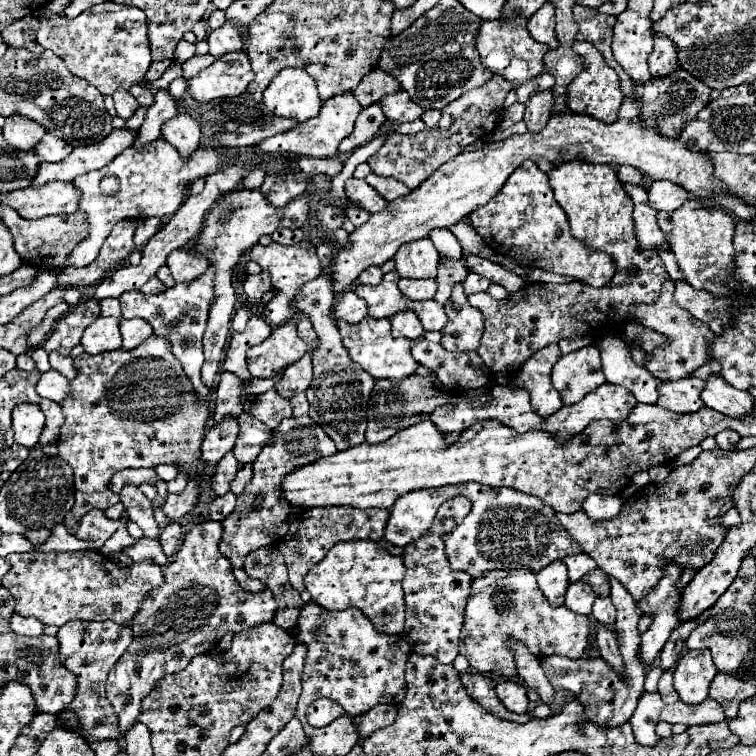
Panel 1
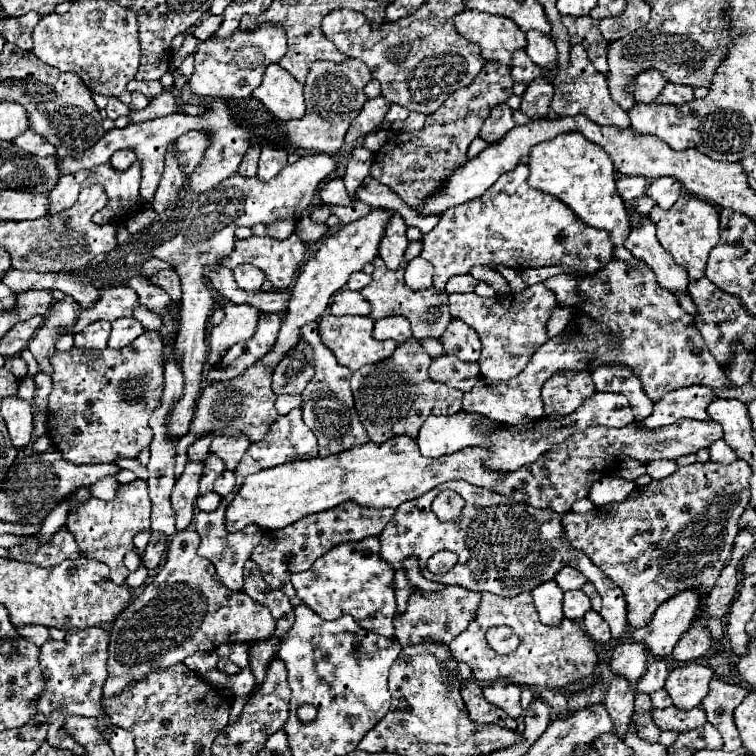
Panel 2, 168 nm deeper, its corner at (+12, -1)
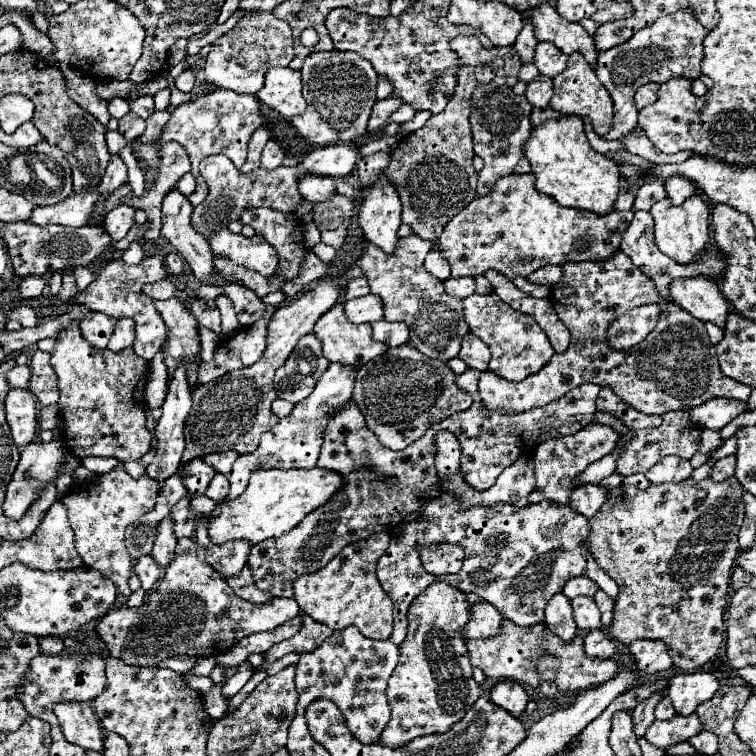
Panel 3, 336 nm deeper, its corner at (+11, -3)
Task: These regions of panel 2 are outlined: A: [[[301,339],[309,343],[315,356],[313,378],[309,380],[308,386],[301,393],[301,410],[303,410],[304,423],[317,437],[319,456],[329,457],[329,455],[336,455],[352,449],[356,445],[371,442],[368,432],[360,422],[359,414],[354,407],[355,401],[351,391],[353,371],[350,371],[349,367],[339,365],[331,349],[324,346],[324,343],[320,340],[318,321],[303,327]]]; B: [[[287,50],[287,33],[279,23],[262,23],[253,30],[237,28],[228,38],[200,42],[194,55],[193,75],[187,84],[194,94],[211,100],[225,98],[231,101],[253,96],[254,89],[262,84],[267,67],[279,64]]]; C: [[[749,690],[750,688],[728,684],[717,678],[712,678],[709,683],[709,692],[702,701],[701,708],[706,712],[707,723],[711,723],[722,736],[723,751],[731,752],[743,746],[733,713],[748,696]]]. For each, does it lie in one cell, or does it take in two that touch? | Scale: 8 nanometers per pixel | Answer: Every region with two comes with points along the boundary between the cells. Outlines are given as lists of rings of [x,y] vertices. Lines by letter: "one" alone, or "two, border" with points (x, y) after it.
A: one
B: one
C: one

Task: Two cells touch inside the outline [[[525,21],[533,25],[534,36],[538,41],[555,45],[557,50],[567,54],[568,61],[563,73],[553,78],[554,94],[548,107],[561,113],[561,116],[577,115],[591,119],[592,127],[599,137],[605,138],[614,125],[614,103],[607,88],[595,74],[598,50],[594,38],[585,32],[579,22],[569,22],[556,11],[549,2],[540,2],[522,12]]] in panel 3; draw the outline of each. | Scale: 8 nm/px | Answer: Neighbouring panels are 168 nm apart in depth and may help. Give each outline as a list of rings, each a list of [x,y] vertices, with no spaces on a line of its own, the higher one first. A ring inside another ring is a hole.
[[[540,2],[530,6],[522,12],[525,21],[533,25],[534,36],[538,41],[546,41],[555,45],[557,50],[571,55],[579,52],[591,67],[596,68],[598,50],[595,48],[594,38],[585,32],[579,22],[569,22],[556,11],[556,7],[549,2]]]
[[[579,52],[568,56],[566,69],[553,78],[554,94],[548,107],[561,116],[577,115],[591,119],[592,127],[599,137],[605,138],[614,125],[614,103],[607,88],[599,80],[591,64]]]

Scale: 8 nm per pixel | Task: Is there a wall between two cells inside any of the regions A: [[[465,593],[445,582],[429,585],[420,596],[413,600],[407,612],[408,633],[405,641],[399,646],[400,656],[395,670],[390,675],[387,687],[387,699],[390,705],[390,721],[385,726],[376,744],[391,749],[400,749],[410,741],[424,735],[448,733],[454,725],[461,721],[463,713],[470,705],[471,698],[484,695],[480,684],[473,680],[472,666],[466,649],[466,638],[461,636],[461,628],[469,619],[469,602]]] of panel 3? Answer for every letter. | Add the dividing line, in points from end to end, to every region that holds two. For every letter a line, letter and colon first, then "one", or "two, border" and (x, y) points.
A: one

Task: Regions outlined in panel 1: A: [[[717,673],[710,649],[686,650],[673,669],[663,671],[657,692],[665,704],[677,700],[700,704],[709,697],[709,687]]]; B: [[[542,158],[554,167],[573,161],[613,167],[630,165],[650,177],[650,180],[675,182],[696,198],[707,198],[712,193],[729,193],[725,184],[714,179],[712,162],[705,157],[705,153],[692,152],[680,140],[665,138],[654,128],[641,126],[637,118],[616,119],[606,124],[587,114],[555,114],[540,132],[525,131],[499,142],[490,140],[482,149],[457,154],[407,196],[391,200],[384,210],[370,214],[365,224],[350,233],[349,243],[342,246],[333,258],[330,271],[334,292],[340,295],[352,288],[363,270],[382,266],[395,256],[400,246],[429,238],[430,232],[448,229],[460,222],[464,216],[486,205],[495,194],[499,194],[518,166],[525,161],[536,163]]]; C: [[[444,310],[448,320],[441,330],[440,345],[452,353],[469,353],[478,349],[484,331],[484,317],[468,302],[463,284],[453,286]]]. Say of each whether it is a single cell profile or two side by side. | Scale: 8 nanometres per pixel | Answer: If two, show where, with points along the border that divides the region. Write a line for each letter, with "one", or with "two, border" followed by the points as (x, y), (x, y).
A: two, border (673, 669), (672, 684), (679, 699)
B: one
C: one

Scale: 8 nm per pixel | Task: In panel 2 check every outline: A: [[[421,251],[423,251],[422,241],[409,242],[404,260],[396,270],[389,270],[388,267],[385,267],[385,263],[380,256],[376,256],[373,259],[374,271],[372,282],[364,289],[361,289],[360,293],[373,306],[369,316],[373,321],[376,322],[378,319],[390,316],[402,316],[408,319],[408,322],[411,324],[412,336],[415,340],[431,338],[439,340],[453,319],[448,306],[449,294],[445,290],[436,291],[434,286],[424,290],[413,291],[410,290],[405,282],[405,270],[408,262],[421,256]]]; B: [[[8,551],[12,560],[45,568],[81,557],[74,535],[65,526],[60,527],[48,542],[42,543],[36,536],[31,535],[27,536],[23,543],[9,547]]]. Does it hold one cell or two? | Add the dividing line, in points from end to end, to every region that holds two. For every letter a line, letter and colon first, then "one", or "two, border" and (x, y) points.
A: one
B: one

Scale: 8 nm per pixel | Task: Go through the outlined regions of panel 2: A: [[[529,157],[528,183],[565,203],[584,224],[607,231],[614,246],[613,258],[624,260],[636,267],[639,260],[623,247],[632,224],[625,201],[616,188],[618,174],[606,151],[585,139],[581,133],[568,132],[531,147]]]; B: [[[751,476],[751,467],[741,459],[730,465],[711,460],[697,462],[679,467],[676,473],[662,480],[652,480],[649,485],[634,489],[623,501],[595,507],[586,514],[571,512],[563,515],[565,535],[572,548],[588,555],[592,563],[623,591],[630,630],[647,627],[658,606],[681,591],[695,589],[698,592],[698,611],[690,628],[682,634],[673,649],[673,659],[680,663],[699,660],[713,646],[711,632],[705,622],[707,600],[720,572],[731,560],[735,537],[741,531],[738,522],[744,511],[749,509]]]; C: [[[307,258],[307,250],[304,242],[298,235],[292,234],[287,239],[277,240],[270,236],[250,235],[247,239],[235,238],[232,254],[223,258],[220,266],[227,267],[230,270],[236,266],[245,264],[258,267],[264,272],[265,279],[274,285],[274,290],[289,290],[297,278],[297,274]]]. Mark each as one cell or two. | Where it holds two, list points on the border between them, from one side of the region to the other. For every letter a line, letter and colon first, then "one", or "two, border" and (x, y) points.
A: one
B: one
C: one

